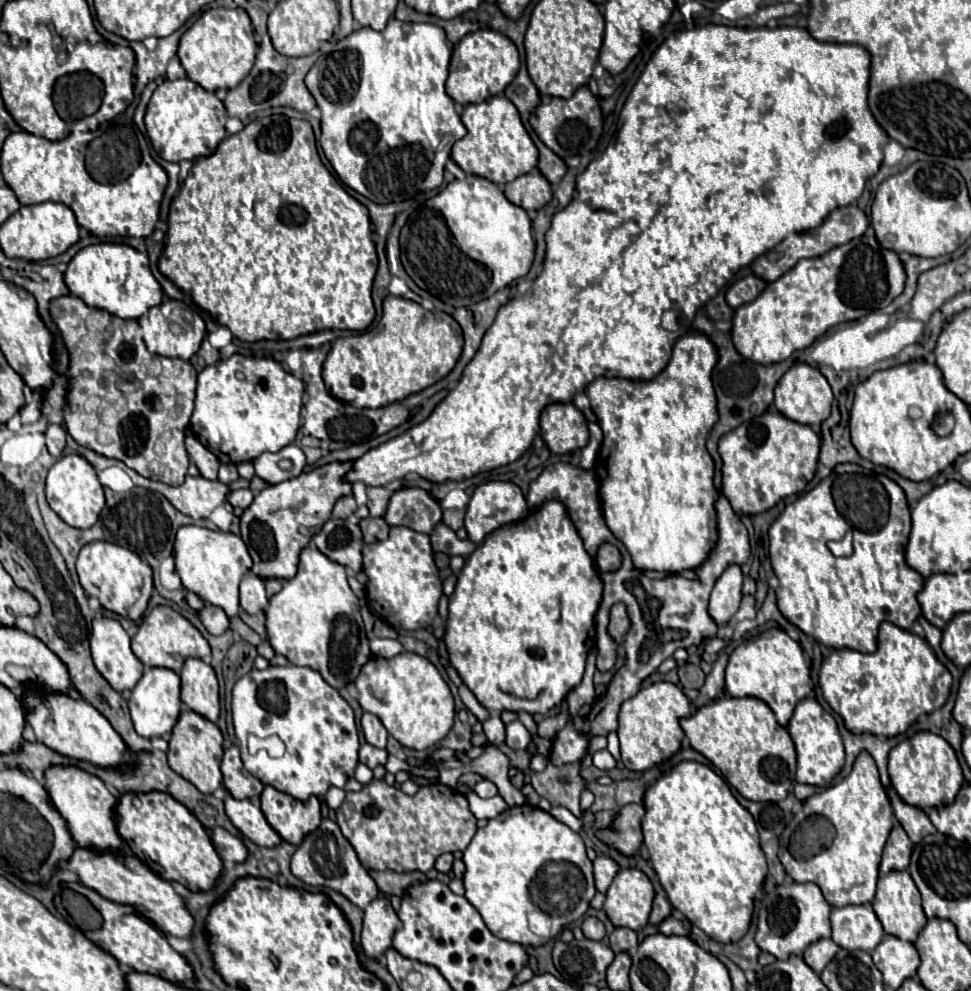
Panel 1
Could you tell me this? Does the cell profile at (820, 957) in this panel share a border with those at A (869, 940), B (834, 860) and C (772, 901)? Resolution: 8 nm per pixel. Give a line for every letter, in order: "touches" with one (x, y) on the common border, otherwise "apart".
A: touches (835, 942)
B: apart
C: touches (814, 942)

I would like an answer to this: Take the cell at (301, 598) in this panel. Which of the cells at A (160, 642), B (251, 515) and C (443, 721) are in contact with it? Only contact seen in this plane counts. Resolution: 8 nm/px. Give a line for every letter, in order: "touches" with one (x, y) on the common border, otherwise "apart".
A: apart
B: touches (298, 562)
C: touches (361, 669)

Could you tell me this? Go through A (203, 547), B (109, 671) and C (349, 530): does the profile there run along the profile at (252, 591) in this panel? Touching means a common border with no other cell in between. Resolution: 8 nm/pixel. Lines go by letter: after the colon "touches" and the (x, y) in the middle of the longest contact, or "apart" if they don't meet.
A: touches (238, 588)
B: apart
C: apart

